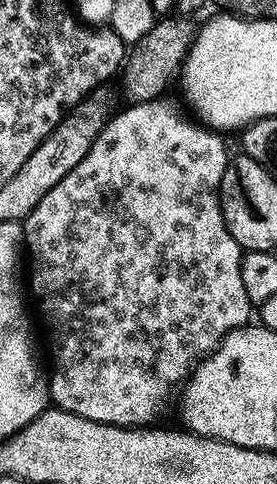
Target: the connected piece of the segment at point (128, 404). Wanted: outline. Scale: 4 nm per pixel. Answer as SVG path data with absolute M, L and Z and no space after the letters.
M154 98L150 102L136 102L127 105L127 110L122 110L113 115L107 122L99 135L96 136L95 142L88 149L88 154L77 164L51 191L34 208L24 219L24 250L28 255L30 253L30 286L28 282L28 290L34 293L34 302L38 305L38 314L42 317L42 322L46 325L46 338L50 341L50 362L54 365L54 371L48 374L48 398L57 409L64 412L72 412L76 416L84 416L88 420L96 420L97 422L107 422L113 426L140 426L149 427L162 413L166 410L166 401L170 398L170 393L177 391L179 387L185 383L186 379L194 372L195 366L211 354L224 340L224 336L228 336L228 332L232 332L236 328L247 325L252 318L252 303L248 292L244 292L244 279L240 276L240 268L242 267L243 248L239 246L233 238L231 232L225 226L225 218L222 215L221 196L219 190L221 181L224 178L225 168L228 165L228 155L226 156L226 146L222 143L223 135L215 132L208 126L202 125L197 120L192 120L189 113L181 114L178 106L174 102L166 102L162 98Z

